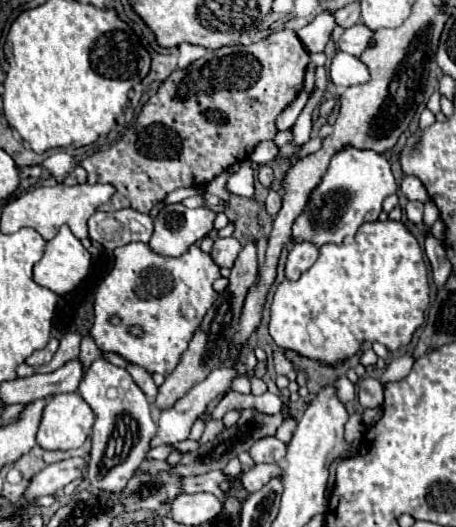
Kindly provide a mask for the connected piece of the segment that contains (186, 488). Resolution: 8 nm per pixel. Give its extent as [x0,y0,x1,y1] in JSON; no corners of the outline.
[183,470,239,500]

